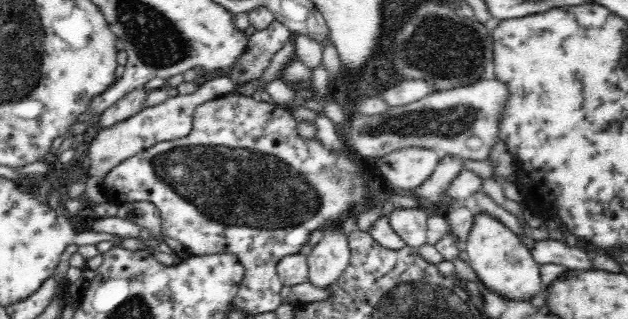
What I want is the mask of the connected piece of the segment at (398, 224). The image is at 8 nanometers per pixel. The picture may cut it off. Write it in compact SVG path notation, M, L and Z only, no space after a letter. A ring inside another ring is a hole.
M418 207L395 209L389 217L390 226L396 234L402 238L406 245L416 250L427 243L427 220L426 209Z

